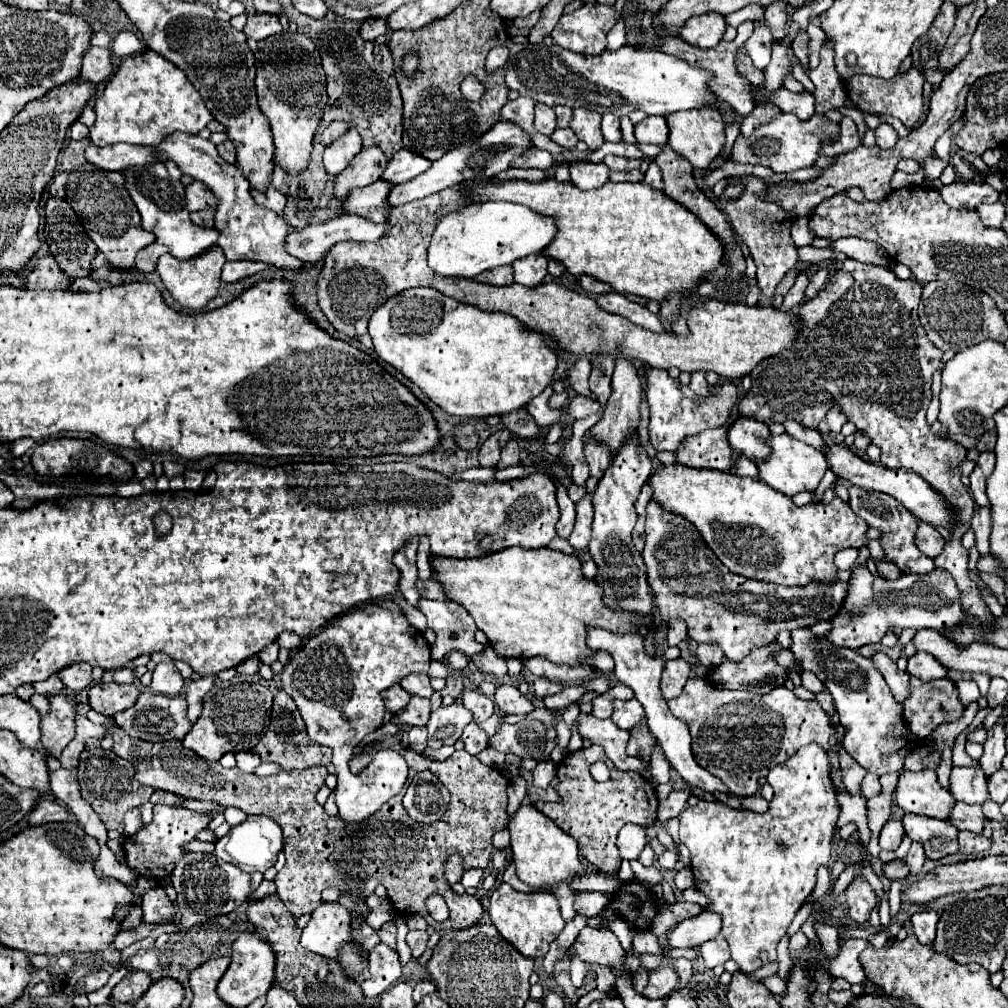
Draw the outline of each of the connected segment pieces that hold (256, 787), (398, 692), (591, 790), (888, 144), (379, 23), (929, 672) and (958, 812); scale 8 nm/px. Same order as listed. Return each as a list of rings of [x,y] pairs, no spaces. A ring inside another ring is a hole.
[[[121,727],[113,729],[113,751],[133,763],[135,779],[141,785],[151,785],[153,789],[163,789],[185,799],[213,801],[223,807],[237,807],[247,815],[265,815],[279,823],[285,837],[283,851],[287,865],[277,873],[275,885],[279,899],[285,903],[291,915],[301,917],[305,913],[313,913],[317,903],[321,903],[323,889],[329,885],[337,887],[341,895],[345,895],[345,871],[349,871],[349,875],[361,875],[361,879],[365,879],[367,897],[373,895],[377,883],[383,885],[399,915],[421,915],[437,931],[467,929],[481,919],[484,909],[476,896],[453,894],[445,879],[445,861],[459,853],[465,869],[487,867],[493,855],[491,839],[497,831],[505,829],[509,821],[509,781],[497,769],[483,765],[467,751],[455,751],[447,761],[431,761],[409,747],[403,749],[397,737],[393,739],[395,741],[389,745],[405,757],[411,775],[429,769],[449,789],[451,801],[439,823],[413,823],[407,811],[401,809],[399,797],[389,801],[389,809],[383,805],[383,809],[365,819],[365,823],[357,823],[357,827],[353,827],[353,823],[345,823],[339,815],[329,817],[315,801],[315,793],[324,785],[328,776],[324,766],[309,767],[299,773],[279,771],[271,777],[257,777],[237,767],[225,769],[221,763],[209,763],[197,757],[193,751],[185,749],[181,741],[147,743],[131,739]],[[431,893],[444,897],[451,909],[451,915],[445,923],[435,923],[425,909],[425,899]]]
[[[397,685],[397,687],[391,687],[391,689],[387,689],[387,691],[383,691],[381,695],[383,695],[383,701],[385,701],[387,711],[391,711],[393,715],[397,715],[401,709],[405,709],[405,705],[407,705],[409,699],[411,699],[411,695],[405,693],[399,685]]]
[[[591,745],[589,749],[579,749],[573,755],[567,753],[565,759],[557,765],[557,771],[569,773],[567,801],[565,803],[561,803],[561,801],[555,801],[555,803],[537,801],[535,807],[539,811],[543,811],[549,819],[553,819],[567,835],[571,835],[579,843],[581,855],[591,865],[595,865],[597,869],[601,869],[603,873],[609,873],[609,875],[617,873],[619,863],[621,863],[619,849],[615,845],[617,833],[627,823],[649,827],[657,821],[659,801],[657,801],[655,787],[651,785],[651,781],[647,781],[645,777],[641,777],[633,771],[617,771],[617,767],[613,767],[613,763],[605,757],[605,753],[599,745]],[[595,761],[603,761],[611,769],[611,779],[607,783],[593,781],[589,767]]]
[[[879,125],[875,129],[875,139],[877,139],[877,147],[881,149],[891,149],[895,143],[897,143],[897,133],[891,125]]]
[[[369,19],[369,21],[363,21],[359,33],[363,35],[365,41],[375,41],[379,35],[385,35],[387,33],[387,23],[385,23],[385,19]]]
[[[917,653],[909,657],[907,673],[913,677],[919,677],[921,681],[933,681],[947,677],[947,669],[929,653]]]
[[[957,803],[951,811],[949,823],[953,823],[957,829],[965,829],[971,833],[981,833],[985,815],[981,811],[981,805],[967,805],[967,803]]]

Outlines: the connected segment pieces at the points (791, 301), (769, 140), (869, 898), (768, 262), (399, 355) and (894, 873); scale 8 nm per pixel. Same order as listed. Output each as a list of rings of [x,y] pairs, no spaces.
[[[813,265],[809,271],[805,271],[803,275],[799,275],[799,277],[797,277],[795,285],[789,289],[789,293],[785,295],[785,299],[783,299],[781,307],[777,307],[777,311],[791,311],[791,309],[795,309],[797,305],[801,305],[801,303],[803,303],[803,299],[805,299],[805,287],[807,287],[807,283],[809,283],[809,279],[807,279],[807,277],[813,273],[813,269],[817,269],[817,267]]]
[[[777,113],[769,123],[757,127],[749,137],[739,135],[731,149],[729,159],[735,163],[751,163],[771,167],[775,173],[789,173],[803,167],[813,167],[819,157],[819,147],[823,141],[833,141],[839,135],[837,123],[829,121],[825,115],[813,115],[807,121],[797,119],[793,113]]]
[[[855,877],[853,879],[853,883],[845,891],[845,897],[847,897],[849,915],[859,925],[865,925],[869,921],[871,909],[875,909],[879,905],[871,885],[863,877]]]
[[[743,175],[741,177],[745,183],[739,187],[727,187],[725,193],[719,199],[719,209],[729,217],[735,233],[747,243],[751,257],[757,265],[757,281],[761,289],[761,299],[757,307],[773,307],[773,297],[775,297],[775,287],[783,279],[783,275],[797,265],[797,247],[791,241],[789,229],[793,223],[793,215],[777,207],[767,199],[767,183],[755,175]]]
[[[425,287],[407,289],[401,295],[387,299],[387,303],[371,315],[367,333],[371,335],[375,355],[383,363],[401,371],[425,397],[445,413],[457,417],[489,417],[523,409],[553,381],[557,369],[557,357],[545,345],[545,339],[539,333],[525,333],[515,317],[507,313],[487,313]]]
[[[891,861],[891,863],[885,863],[883,865],[883,875],[887,877],[887,879],[905,879],[907,875],[909,875],[909,869],[907,869],[907,865],[905,863],[901,863],[901,861]]]

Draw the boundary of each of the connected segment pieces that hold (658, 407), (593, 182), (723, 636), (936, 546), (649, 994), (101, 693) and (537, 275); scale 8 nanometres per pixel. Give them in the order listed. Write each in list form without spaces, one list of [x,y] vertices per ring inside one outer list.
[[[647,369],[647,403],[649,403],[649,429],[651,445],[657,451],[675,451],[687,435],[697,435],[705,429],[721,427],[729,421],[731,409],[737,401],[737,387],[733,383],[719,383],[709,387],[711,395],[707,399],[697,397],[689,387],[681,385],[677,379],[671,379],[665,369]]]
[[[581,159],[569,165],[571,183],[581,189],[597,189],[609,181],[609,167],[605,163],[585,163]]]
[[[657,501],[647,503],[647,529],[645,529],[645,549],[643,559],[647,565],[649,585],[655,593],[655,603],[661,611],[661,619],[667,625],[669,619],[681,619],[687,625],[687,633],[697,643],[715,643],[723,649],[725,657],[731,661],[741,661],[753,647],[773,643],[779,631],[793,631],[799,627],[811,627],[817,621],[831,621],[845,601],[847,583],[837,581],[833,585],[811,583],[807,587],[777,587],[771,583],[761,583],[755,579],[745,579],[725,569],[717,555],[701,539],[701,533],[681,515],[665,511]]]
[[[917,519],[917,523],[919,523],[917,533],[915,533],[917,549],[927,557],[937,557],[937,553],[941,553],[943,545],[945,545],[945,539],[933,527],[925,525],[925,521]]]
[[[661,965],[655,971],[649,971],[649,981],[643,989],[643,997],[647,999],[667,999],[669,993],[677,987],[679,975],[669,965]]]
[[[97,683],[89,689],[89,705],[97,713],[113,717],[119,711],[133,707],[139,697],[139,689],[135,685],[119,685],[119,683]]]
[[[541,253],[527,255],[523,259],[517,259],[513,263],[513,269],[515,283],[521,283],[525,287],[537,287],[547,277],[547,257]]]

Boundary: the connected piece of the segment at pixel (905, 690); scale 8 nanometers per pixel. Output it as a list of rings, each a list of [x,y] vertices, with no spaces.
[[[875,653],[873,663],[883,673],[897,703],[903,703],[909,697],[909,675],[905,671],[899,671],[897,665],[885,653]]]

